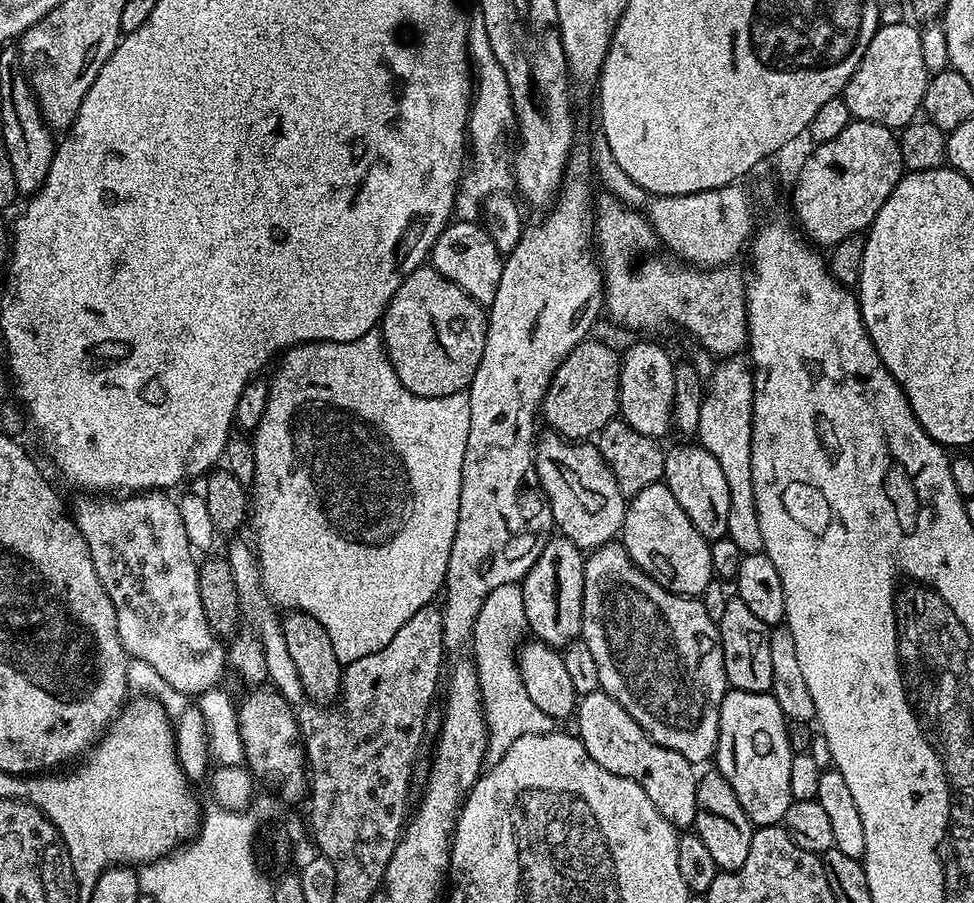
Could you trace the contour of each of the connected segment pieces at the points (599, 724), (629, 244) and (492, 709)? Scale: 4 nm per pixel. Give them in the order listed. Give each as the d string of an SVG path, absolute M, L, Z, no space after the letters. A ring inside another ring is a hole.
M595 692L579 697L574 720L580 723L578 735L586 746L590 758L610 774L630 778L646 790L650 802L678 830L688 830L696 822L697 769L682 754L664 748L645 734L642 726L626 714L626 710L605 692Z
M609 194L601 195L596 206L594 200L594 244L598 249L600 273L604 275L602 308L606 316L608 312L609 318L624 328L660 328L663 324L677 324L712 352L739 353L748 343L745 273L740 273L736 266L698 268L665 254L659 236L643 211L628 207Z
M491 603L482 604L472 631L470 654L476 668L480 698L483 702L484 720L488 730L489 761L500 760L506 750L526 734L548 733L553 731L556 722L538 710L522 686L519 663L516 653L523 641L527 622L522 612L516 614L490 614Z

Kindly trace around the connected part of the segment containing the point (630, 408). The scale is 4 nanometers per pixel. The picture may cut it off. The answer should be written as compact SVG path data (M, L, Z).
M644 340L623 349L620 361L619 415L640 434L664 438L672 428L672 403L674 402L674 360L660 344Z

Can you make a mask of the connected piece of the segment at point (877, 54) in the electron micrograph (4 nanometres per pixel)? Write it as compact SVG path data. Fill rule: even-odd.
M912 22L877 27L870 46L866 46L866 54L862 54L862 62L858 62L854 74L850 74L850 82L846 82L842 93L849 117L893 130L905 128L917 119L930 79L926 62L922 62L920 34L921 29Z

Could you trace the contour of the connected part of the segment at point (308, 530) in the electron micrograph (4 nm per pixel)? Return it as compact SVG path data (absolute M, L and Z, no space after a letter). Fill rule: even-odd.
M376 330L350 342L314 340L297 344L287 349L282 359L280 369L270 376L270 398L252 440L256 478L250 485L250 528L252 524L256 531L254 549L260 563L260 578L272 604L284 610L309 612L328 628L334 654L341 665L346 666L358 658L366 658L366 654L382 650L401 626L418 610L429 607L435 594L437 597L443 589L454 530L458 530L462 462L466 458L466 438L470 438L470 398L467 391L449 396L419 396L406 390L384 348L384 337Z

